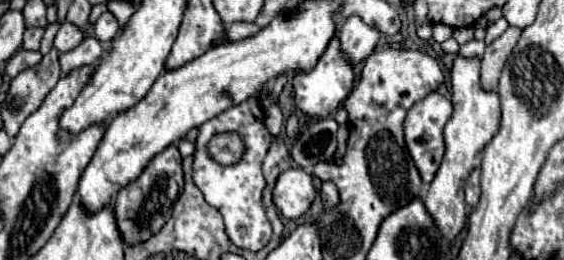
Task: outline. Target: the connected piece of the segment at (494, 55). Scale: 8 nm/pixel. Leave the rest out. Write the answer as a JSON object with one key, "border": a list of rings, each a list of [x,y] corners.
{"border":[[[509,27],[501,37],[497,37],[491,45],[487,45],[485,55],[481,59],[481,83],[483,89],[497,89],[497,79],[501,75],[501,69],[515,47],[517,39],[521,35],[519,27]]]}

